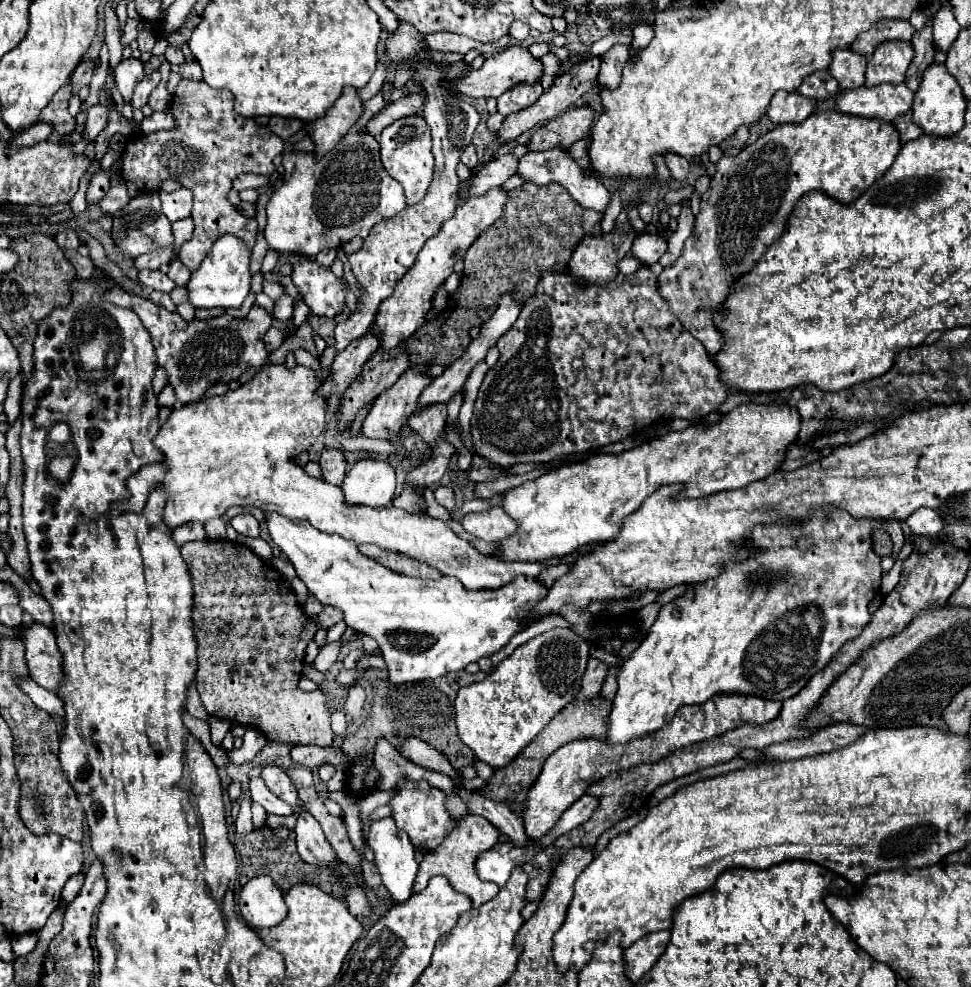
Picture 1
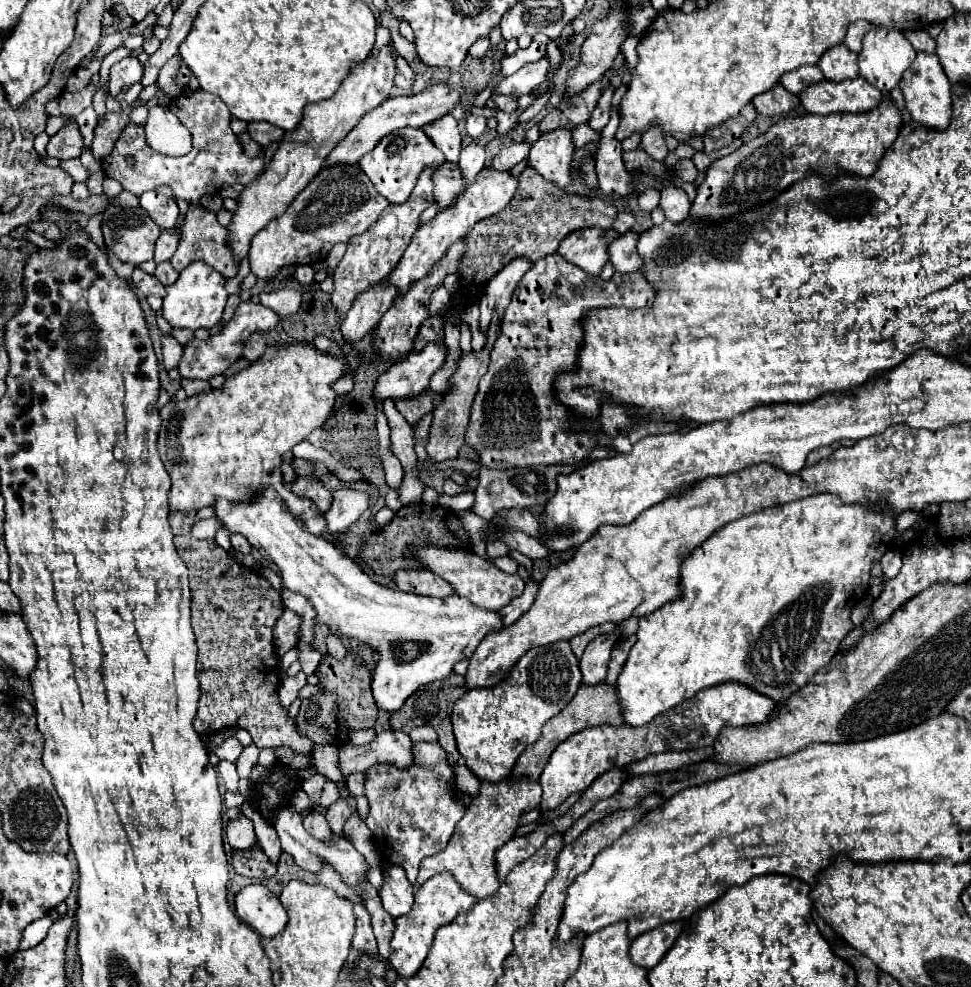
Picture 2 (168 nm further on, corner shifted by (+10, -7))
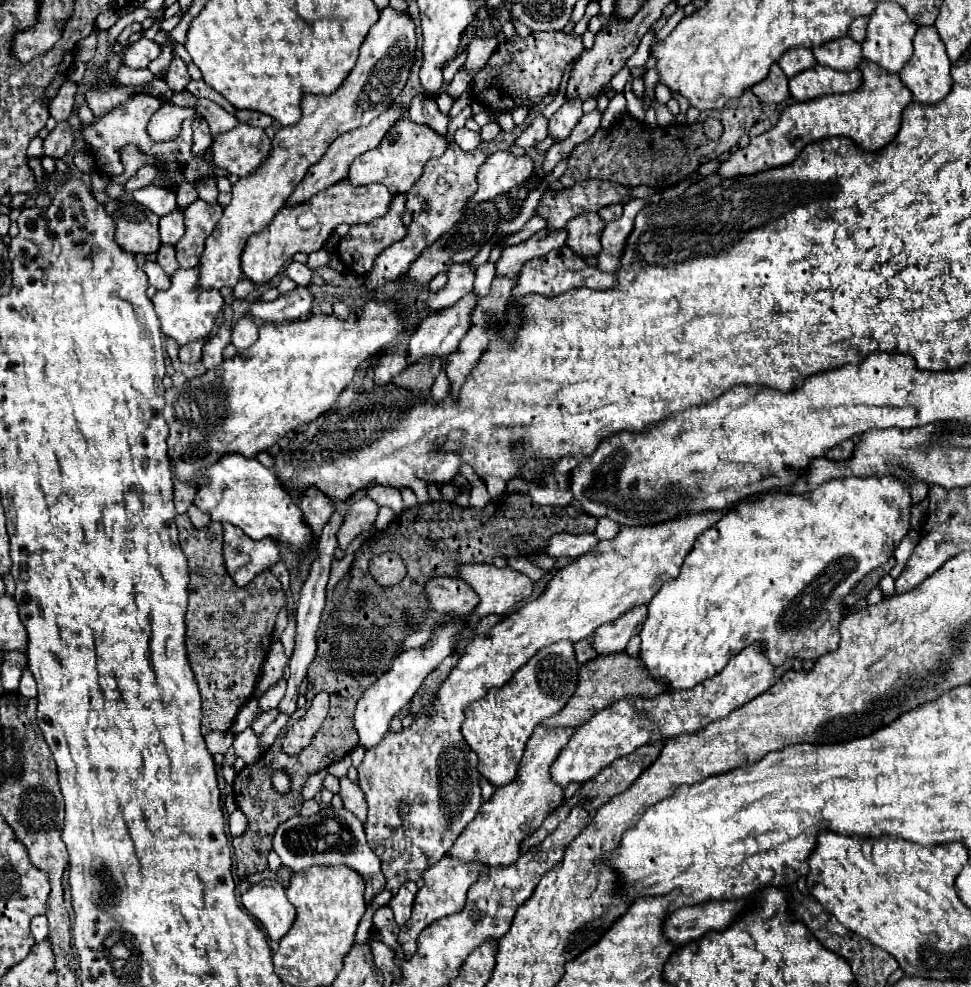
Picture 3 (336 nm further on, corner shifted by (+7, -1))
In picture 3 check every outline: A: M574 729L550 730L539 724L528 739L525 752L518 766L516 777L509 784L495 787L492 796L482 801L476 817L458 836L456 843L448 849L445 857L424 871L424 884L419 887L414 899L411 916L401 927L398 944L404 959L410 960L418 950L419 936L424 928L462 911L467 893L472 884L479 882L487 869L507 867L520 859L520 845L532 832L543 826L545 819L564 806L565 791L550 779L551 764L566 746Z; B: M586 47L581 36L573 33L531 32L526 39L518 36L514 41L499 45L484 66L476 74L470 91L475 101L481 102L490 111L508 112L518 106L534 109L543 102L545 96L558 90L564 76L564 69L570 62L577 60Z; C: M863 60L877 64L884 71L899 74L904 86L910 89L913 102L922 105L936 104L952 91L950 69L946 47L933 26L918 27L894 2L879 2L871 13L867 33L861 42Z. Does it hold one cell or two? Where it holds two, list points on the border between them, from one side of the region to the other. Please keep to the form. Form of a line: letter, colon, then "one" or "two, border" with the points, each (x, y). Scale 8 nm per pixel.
A: two, border (445, 856), (447, 855), (466, 863), (479, 862), (487, 868)
B: one
C: two, border (919, 27), (912, 39), (913, 53), (899, 73)

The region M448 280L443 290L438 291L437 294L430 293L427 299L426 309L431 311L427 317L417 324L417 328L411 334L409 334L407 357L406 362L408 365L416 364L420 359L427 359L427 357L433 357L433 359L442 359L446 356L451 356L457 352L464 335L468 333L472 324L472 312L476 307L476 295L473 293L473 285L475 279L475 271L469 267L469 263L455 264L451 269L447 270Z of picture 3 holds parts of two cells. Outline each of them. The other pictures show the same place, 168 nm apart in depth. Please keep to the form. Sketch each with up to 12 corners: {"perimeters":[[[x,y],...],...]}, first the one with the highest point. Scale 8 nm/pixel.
{"perimeters":[[[455,264],[443,290],[429,294],[428,311],[455,306],[473,293],[475,271]],[[474,293],[433,311],[409,334],[406,362],[457,352]]]}

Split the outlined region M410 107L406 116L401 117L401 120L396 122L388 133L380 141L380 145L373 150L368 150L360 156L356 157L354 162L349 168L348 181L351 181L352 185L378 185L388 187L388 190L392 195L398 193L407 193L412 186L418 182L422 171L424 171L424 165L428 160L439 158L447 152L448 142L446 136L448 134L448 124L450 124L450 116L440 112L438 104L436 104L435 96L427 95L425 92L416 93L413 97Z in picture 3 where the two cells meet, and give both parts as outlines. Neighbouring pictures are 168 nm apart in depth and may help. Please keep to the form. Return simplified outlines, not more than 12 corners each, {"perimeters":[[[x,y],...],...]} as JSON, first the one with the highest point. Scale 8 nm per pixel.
{"perimeters":[[[416,93],[406,114],[446,138],[450,116],[435,96]],[[401,117],[356,157],[352,185],[407,193],[448,142]]]}

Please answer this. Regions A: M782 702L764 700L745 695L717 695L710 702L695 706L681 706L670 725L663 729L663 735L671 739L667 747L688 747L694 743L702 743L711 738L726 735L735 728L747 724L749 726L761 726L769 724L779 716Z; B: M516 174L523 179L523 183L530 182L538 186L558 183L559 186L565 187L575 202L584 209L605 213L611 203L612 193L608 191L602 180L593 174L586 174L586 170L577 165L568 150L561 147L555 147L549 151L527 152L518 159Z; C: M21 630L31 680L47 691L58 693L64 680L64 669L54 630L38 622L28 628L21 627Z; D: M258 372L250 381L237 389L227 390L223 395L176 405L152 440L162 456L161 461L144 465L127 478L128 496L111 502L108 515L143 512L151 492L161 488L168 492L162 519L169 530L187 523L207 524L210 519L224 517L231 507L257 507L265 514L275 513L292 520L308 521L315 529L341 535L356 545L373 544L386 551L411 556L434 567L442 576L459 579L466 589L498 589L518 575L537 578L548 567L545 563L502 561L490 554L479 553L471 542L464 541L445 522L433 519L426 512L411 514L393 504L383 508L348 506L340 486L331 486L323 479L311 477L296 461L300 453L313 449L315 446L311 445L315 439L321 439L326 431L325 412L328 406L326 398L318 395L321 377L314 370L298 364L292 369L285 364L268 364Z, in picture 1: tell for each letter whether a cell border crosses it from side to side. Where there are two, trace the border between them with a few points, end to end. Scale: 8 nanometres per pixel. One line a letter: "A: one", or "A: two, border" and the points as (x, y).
A: one
B: one
C: one
D: one

